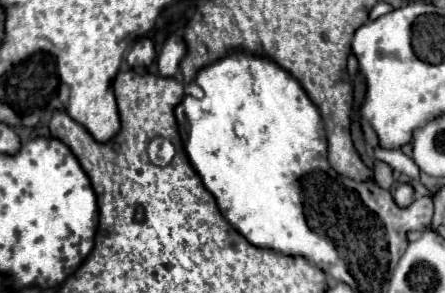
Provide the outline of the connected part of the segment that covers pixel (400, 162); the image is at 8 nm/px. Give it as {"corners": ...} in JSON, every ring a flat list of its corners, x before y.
{"corners":[[377,147,377,149,373,149,373,157,385,161,389,167,401,171,409,179,417,179,417,175,419,175,419,167,415,167,413,159,409,159,403,151,387,151,387,149]]}

